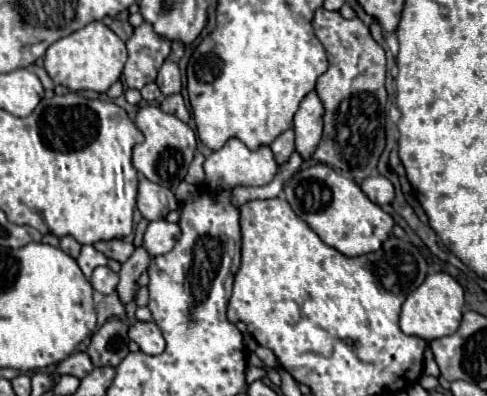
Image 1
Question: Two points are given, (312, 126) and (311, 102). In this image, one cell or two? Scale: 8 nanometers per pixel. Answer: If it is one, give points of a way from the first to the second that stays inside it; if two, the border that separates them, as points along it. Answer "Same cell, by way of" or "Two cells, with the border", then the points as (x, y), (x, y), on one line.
Same cell, by way of (314, 118)

